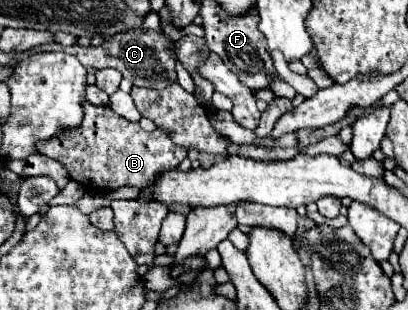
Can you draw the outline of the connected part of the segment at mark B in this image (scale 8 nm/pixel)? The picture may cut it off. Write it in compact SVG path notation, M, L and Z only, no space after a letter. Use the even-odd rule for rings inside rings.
M83 101L81 105L85 111L81 125L63 131L53 139L39 141L37 151L63 163L69 171L69 177L87 189L113 191L123 185L141 189L151 183L155 173L175 169L187 157L187 149L171 143L171 139L161 129L147 133L139 127L139 123L123 119L107 105L97 107L89 101Z

